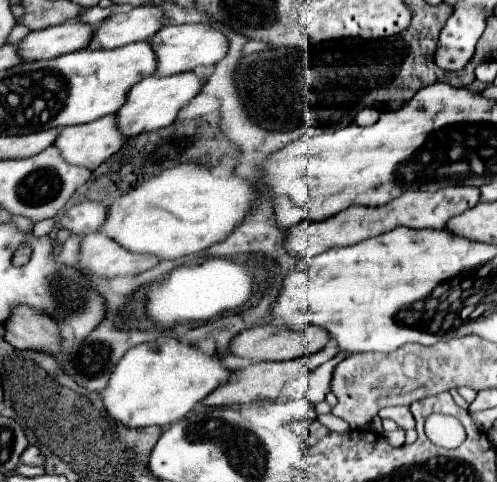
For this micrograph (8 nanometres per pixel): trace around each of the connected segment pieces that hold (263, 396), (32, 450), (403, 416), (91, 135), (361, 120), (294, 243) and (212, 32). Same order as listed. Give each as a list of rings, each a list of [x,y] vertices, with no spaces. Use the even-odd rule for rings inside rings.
[[[333,340],[323,348],[319,350],[317,354],[311,354],[311,356],[301,356],[301,358],[295,358],[295,360],[287,360],[287,362],[261,362],[261,364],[255,364],[255,366],[249,366],[249,368],[243,368],[243,370],[237,370],[231,380],[227,384],[223,384],[221,388],[217,388],[215,392],[211,392],[203,404],[205,406],[239,406],[239,404],[247,404],[247,402],[259,402],[259,400],[275,400],[279,394],[281,394],[281,388],[285,382],[297,378],[299,374],[305,374],[305,372],[311,372],[315,370],[317,366],[321,366],[323,362],[331,360],[335,354],[339,354],[339,346],[333,344]]]
[[[27,446],[27,450],[21,454],[21,462],[27,466],[43,466],[45,458],[41,456],[37,446]]]
[[[393,406],[391,420],[395,420],[399,424],[399,428],[403,428],[403,430],[415,428],[415,420],[413,420],[413,414],[409,412],[409,406]]]
[[[115,114],[87,124],[61,128],[59,140],[55,142],[69,164],[79,164],[89,170],[95,170],[99,164],[119,152],[123,144],[125,136],[117,126]]]
[[[363,108],[363,110],[355,116],[355,122],[357,122],[359,126],[371,126],[371,124],[375,124],[377,120],[379,120],[379,112],[373,110],[373,108]]]
[[[461,186],[461,188],[441,188],[437,192],[425,192],[425,190],[409,190],[391,200],[383,206],[351,206],[345,208],[345,212],[339,212],[337,216],[331,216],[323,222],[301,222],[293,226],[285,236],[285,248],[295,258],[311,258],[321,252],[327,252],[329,248],[341,248],[341,246],[353,246],[361,240],[385,234],[397,226],[407,228],[445,228],[445,224],[453,218],[463,214],[465,210],[473,208],[481,200],[481,192],[475,186]]]
[[[183,24],[183,26],[163,26],[151,40],[153,50],[157,52],[157,72],[155,76],[171,76],[179,72],[189,72],[197,66],[217,64],[229,50],[227,36],[213,28],[211,24]]]

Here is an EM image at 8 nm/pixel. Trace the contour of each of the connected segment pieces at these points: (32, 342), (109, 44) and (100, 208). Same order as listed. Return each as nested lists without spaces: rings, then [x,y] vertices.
[[[17,306],[5,324],[5,340],[17,350],[35,350],[57,356],[61,352],[59,326],[43,312]]]
[[[155,4],[113,14],[105,24],[95,28],[95,38],[89,48],[119,48],[131,42],[149,40],[163,26],[163,20],[163,8]]]
[[[79,202],[75,204],[63,218],[61,226],[71,230],[73,234],[89,234],[97,232],[107,220],[107,204],[105,202]]]

